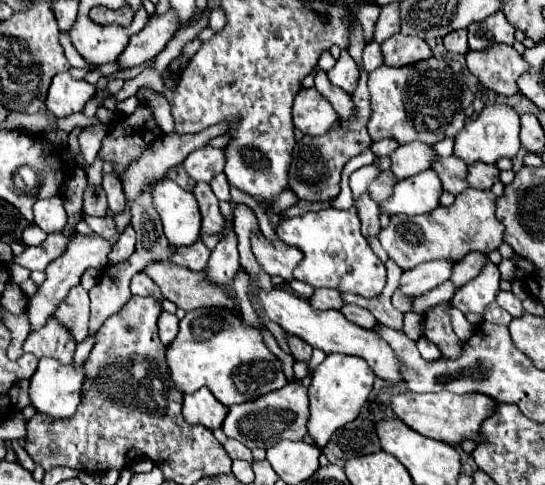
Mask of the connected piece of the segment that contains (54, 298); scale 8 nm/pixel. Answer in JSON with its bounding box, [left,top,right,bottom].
[29,234,115,330]

